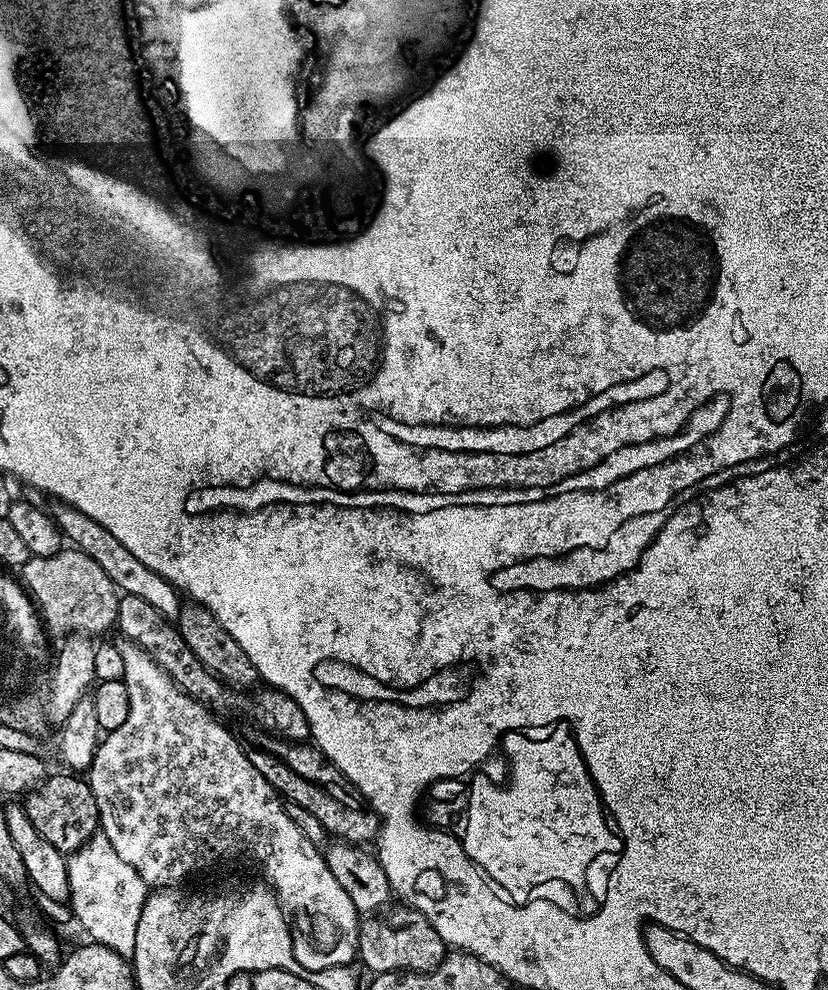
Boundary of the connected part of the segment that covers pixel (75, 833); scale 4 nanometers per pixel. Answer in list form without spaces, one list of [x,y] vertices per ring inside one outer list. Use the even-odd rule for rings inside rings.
[[[70,772],[53,773],[25,795],[23,806],[31,825],[52,846],[65,854],[77,851],[99,831],[100,815],[87,779]]]

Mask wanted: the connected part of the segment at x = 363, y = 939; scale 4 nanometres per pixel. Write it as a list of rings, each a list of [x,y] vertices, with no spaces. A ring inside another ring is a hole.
[[[399,906],[393,912],[385,911],[361,923],[356,947],[359,959],[368,960],[373,973],[377,972],[429,972],[434,970],[446,955],[446,945],[438,930],[418,909]],[[388,912],[388,913],[387,913]],[[385,915],[385,916],[384,916]],[[377,919],[377,920],[376,920]]]

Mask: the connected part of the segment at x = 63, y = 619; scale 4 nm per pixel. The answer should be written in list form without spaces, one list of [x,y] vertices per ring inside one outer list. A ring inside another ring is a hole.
[[[68,546],[53,556],[29,555],[22,575],[23,587],[38,605],[47,631],[52,631],[57,638],[69,634],[87,634],[96,638],[99,632],[115,625],[121,593],[110,574],[106,574],[106,570],[102,570],[102,566],[98,566],[90,554],[79,548]]]

